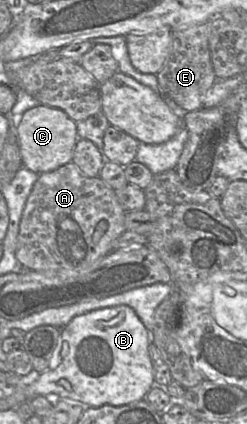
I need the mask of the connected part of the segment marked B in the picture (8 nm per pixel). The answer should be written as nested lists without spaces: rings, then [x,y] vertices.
[[[119,305],[76,316],[62,328],[48,368],[24,394],[27,399],[55,395],[86,407],[122,406],[145,399],[153,386],[148,330],[131,307]]]

